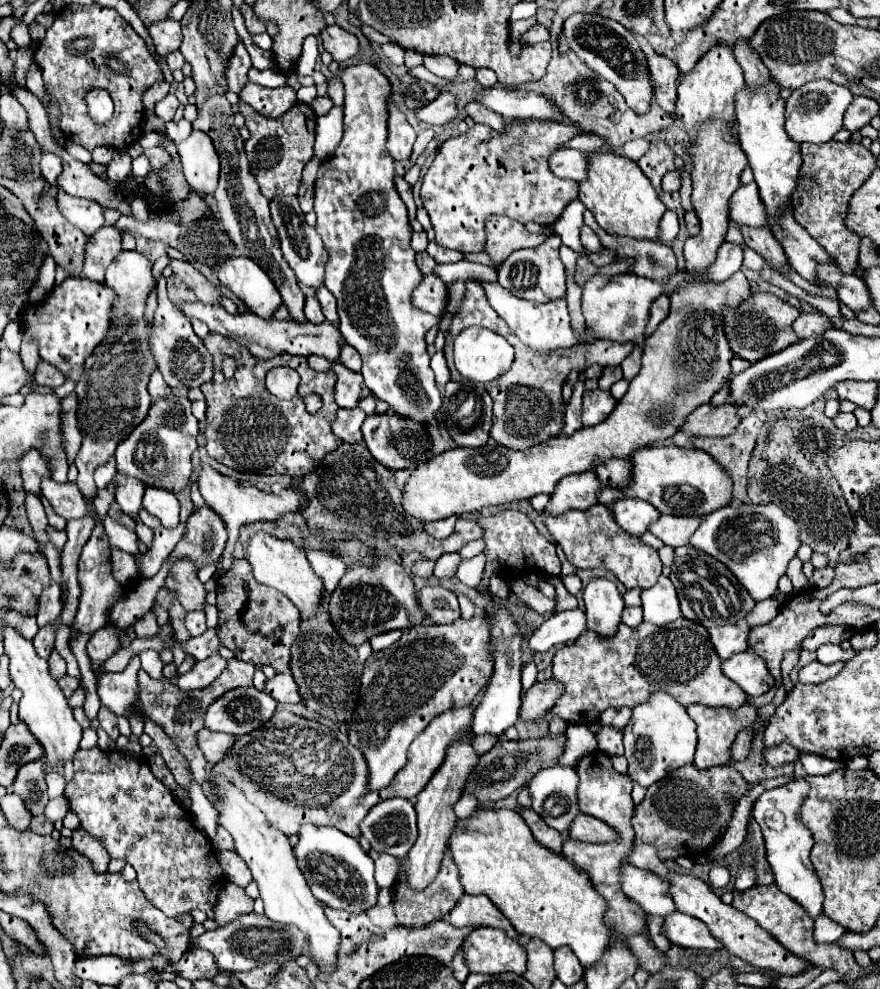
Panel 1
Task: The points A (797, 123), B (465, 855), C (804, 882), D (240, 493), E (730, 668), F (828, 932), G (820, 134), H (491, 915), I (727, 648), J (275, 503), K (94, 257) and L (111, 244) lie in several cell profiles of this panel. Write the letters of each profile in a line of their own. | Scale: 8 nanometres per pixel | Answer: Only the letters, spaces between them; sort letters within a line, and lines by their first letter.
A G
B
C
D J
E
F
H
I
K L

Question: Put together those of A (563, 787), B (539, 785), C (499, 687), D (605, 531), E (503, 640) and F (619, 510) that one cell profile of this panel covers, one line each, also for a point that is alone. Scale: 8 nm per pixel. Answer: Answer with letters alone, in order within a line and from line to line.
A B
C E
D
F

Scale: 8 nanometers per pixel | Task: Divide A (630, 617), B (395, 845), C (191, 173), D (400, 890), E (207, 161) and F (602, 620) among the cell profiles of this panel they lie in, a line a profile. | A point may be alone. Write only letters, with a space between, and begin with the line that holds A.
A
B
C E
D
F

